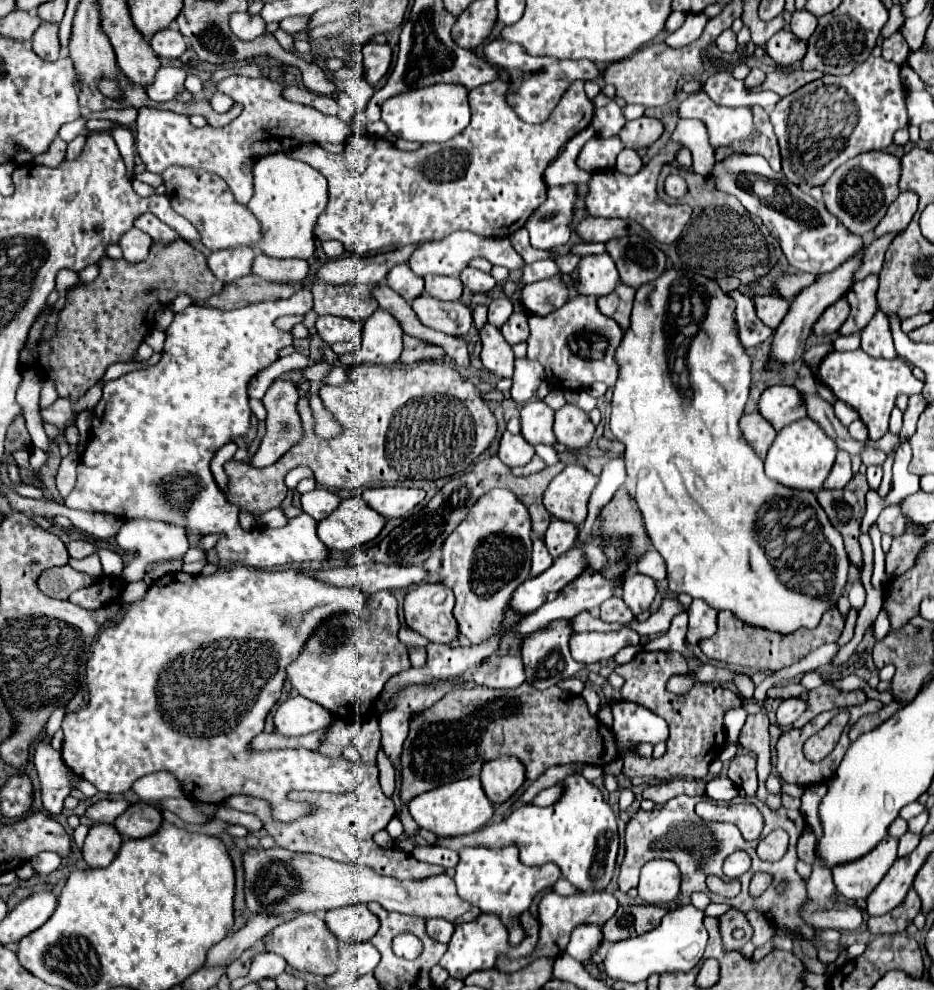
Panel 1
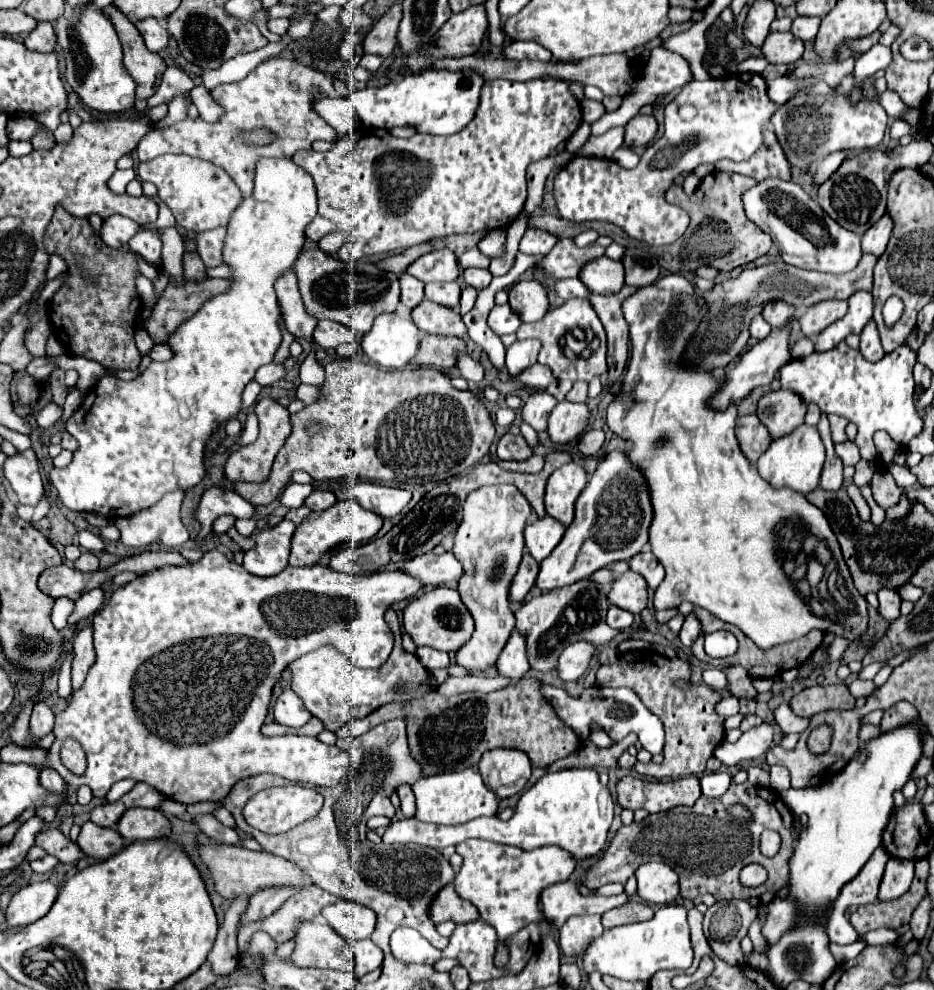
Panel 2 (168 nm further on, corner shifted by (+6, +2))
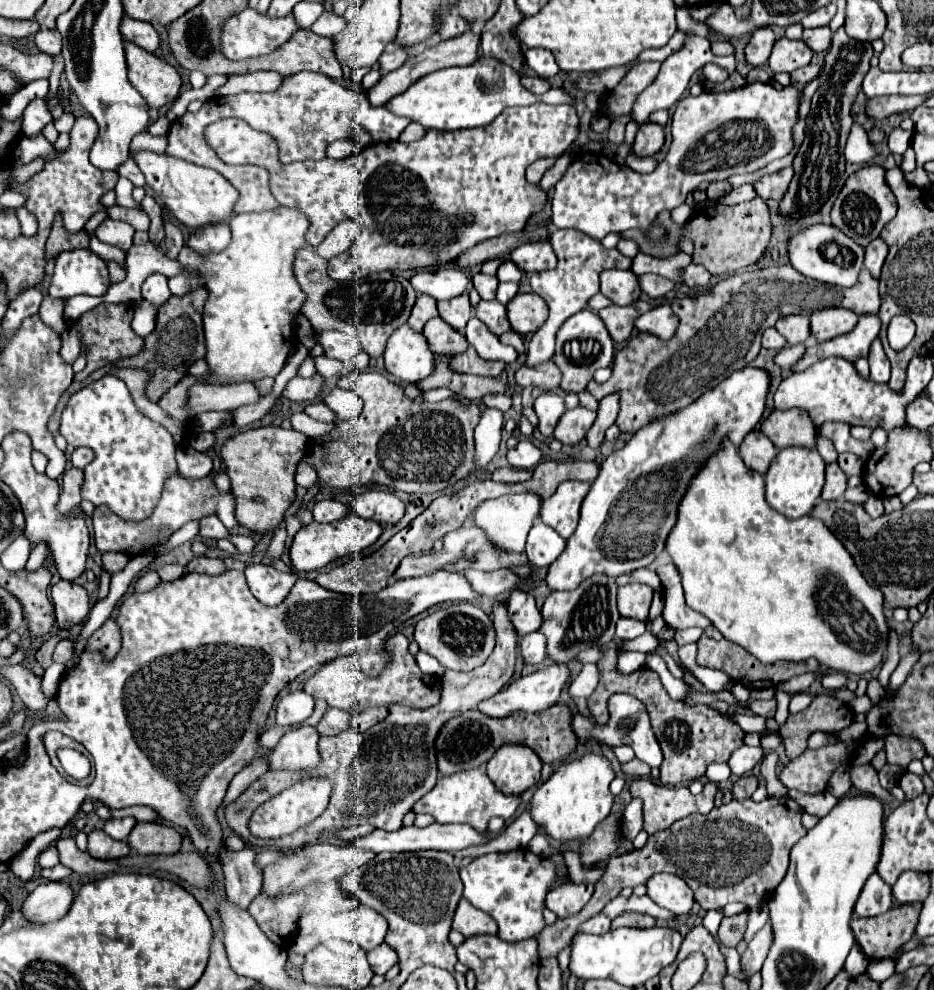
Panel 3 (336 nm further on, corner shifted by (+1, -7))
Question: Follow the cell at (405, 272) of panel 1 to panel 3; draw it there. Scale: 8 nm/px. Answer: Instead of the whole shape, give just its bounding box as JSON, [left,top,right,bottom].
[409,294,437,332]

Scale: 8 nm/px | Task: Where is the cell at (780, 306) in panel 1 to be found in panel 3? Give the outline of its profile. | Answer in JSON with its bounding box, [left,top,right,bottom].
[775,314,811,344]

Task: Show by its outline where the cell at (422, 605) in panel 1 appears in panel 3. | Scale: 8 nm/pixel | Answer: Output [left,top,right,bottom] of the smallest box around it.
[415,602,495,672]

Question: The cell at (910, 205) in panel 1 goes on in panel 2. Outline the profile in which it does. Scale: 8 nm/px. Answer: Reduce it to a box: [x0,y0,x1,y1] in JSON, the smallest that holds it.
[862,213,892,257]

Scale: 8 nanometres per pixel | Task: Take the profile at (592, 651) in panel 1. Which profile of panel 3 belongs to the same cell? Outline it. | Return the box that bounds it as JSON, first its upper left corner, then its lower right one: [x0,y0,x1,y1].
[477,664,569,718]

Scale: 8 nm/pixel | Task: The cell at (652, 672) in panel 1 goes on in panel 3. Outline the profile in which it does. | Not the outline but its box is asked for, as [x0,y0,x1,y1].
[587,646,745,786]

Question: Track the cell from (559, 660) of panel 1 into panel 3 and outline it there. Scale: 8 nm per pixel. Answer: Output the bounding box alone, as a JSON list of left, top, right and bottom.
[541,576,619,664]

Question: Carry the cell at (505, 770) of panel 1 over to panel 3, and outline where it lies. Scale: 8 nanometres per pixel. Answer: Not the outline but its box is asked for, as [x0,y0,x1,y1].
[487,744,541,794]

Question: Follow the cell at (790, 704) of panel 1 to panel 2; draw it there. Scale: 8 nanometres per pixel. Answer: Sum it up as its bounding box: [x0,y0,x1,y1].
[714,723,772,765]

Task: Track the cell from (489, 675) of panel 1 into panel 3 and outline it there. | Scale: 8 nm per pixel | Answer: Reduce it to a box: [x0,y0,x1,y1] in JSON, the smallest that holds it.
[521,632,545,664]

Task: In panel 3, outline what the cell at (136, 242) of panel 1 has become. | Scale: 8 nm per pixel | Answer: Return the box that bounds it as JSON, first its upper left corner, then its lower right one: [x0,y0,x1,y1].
[95,218,135,252]

